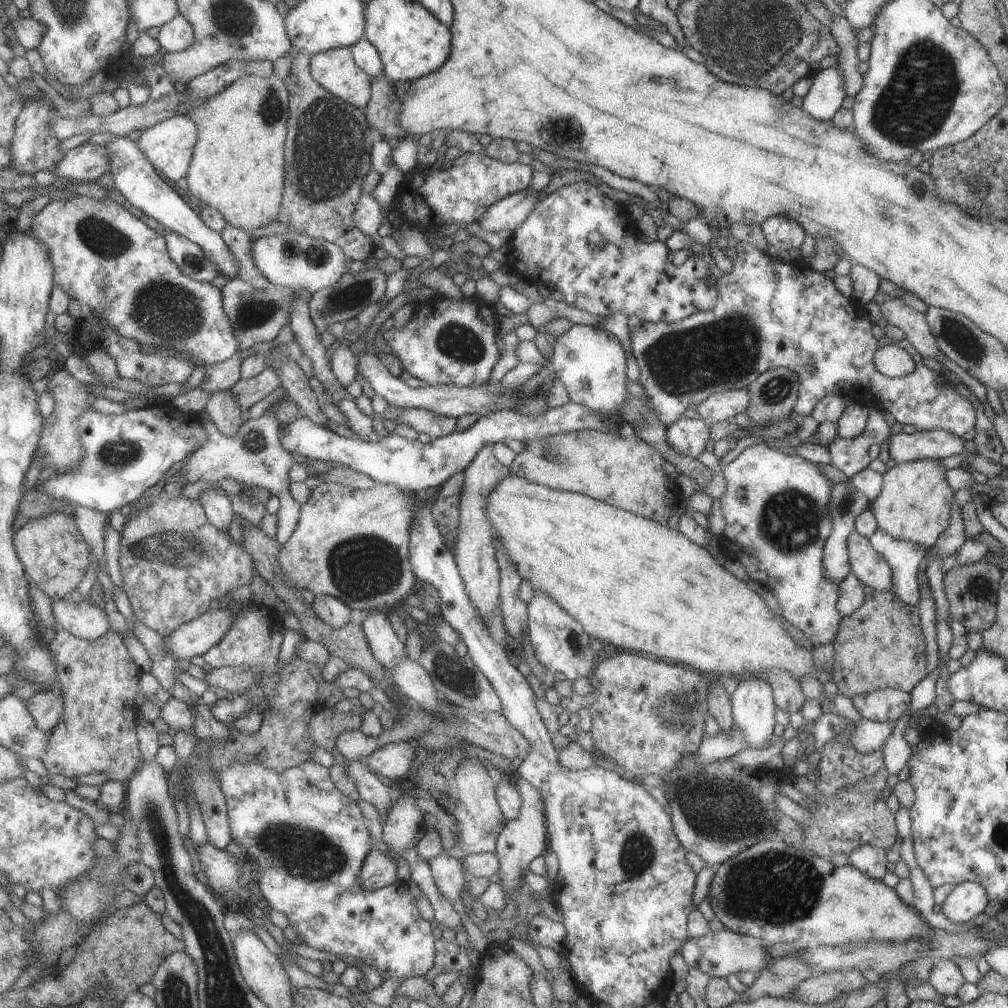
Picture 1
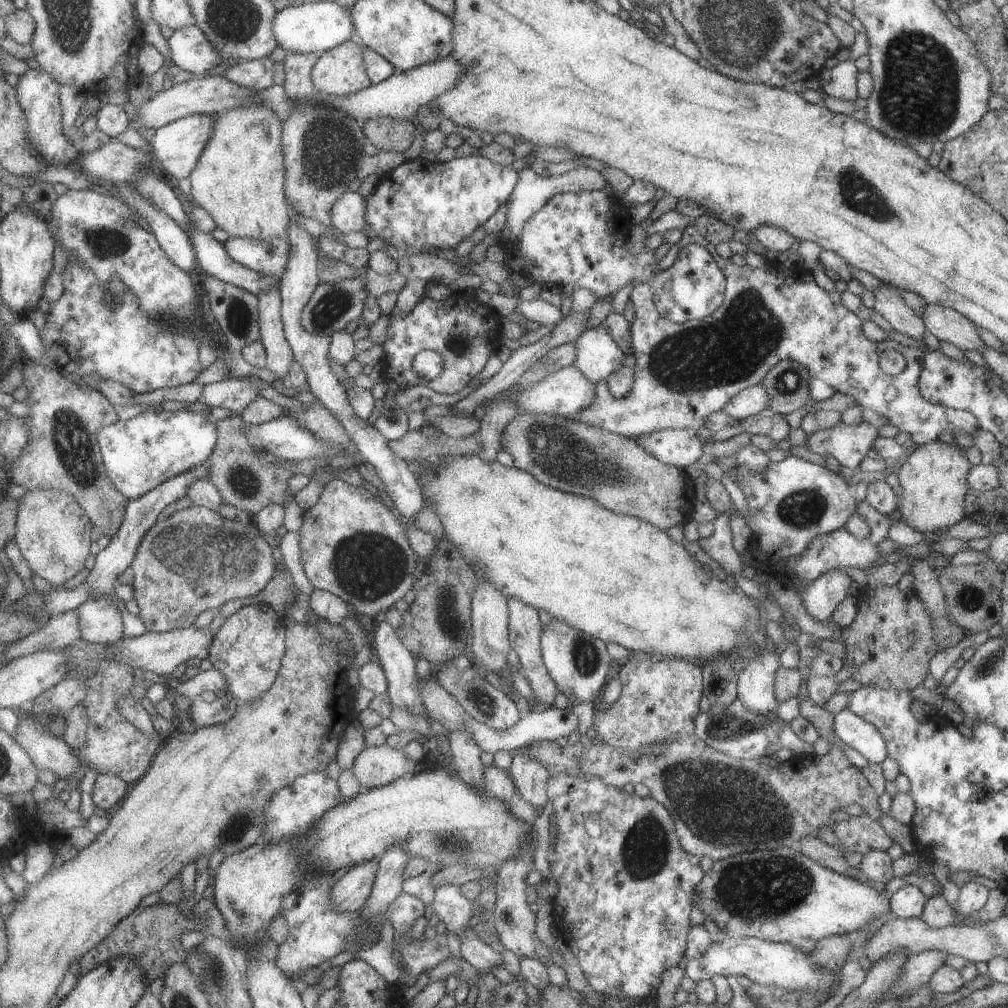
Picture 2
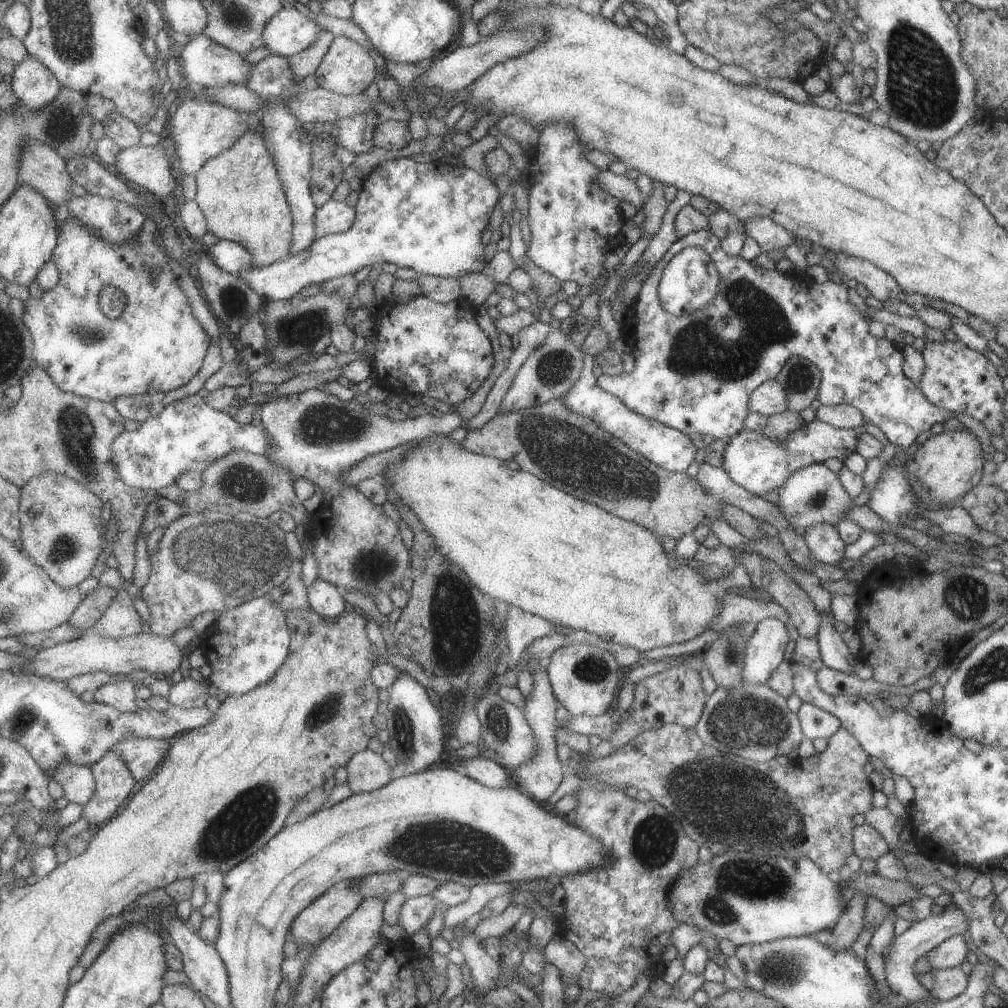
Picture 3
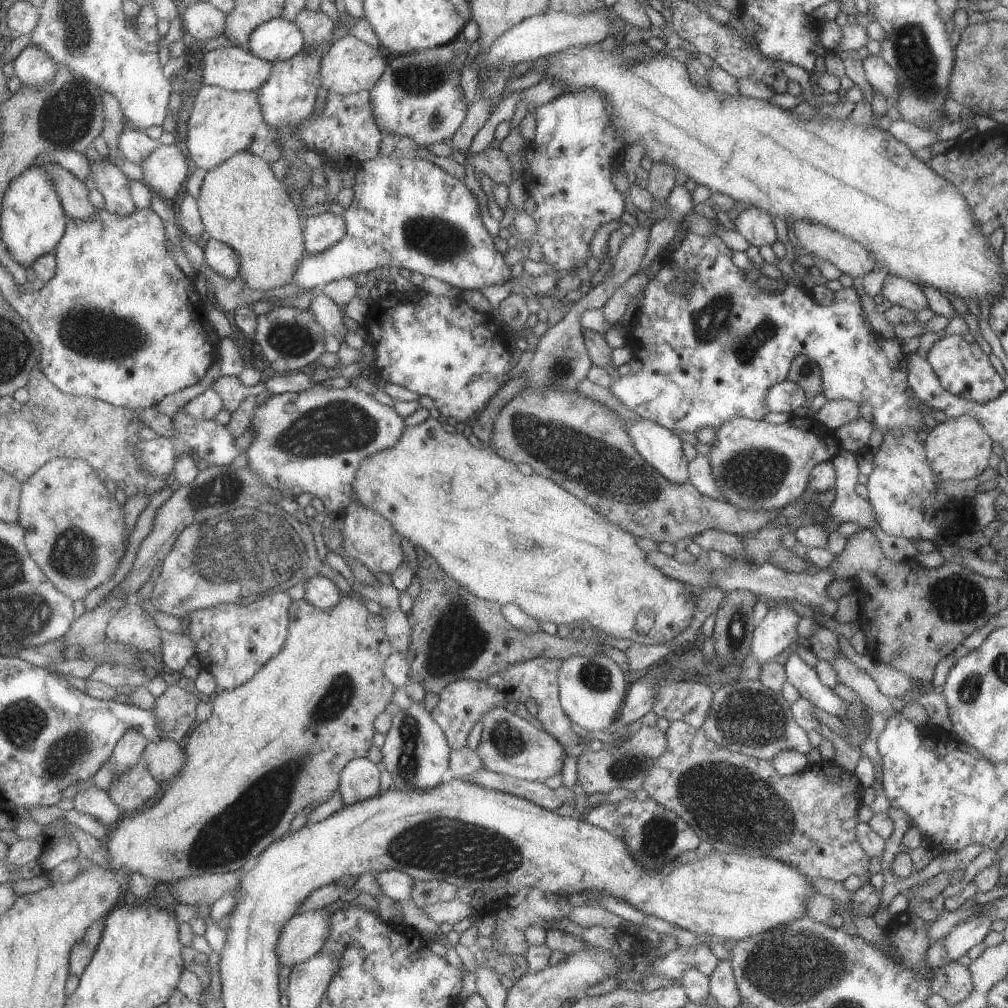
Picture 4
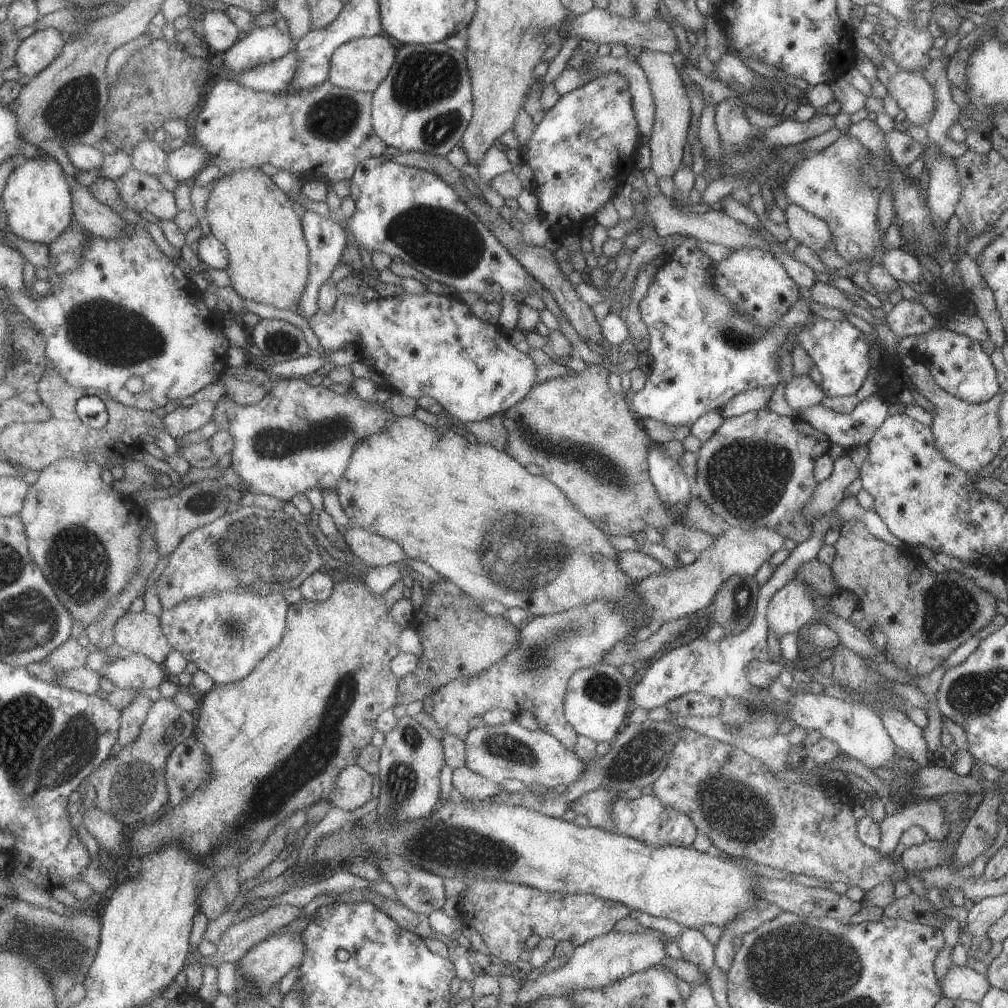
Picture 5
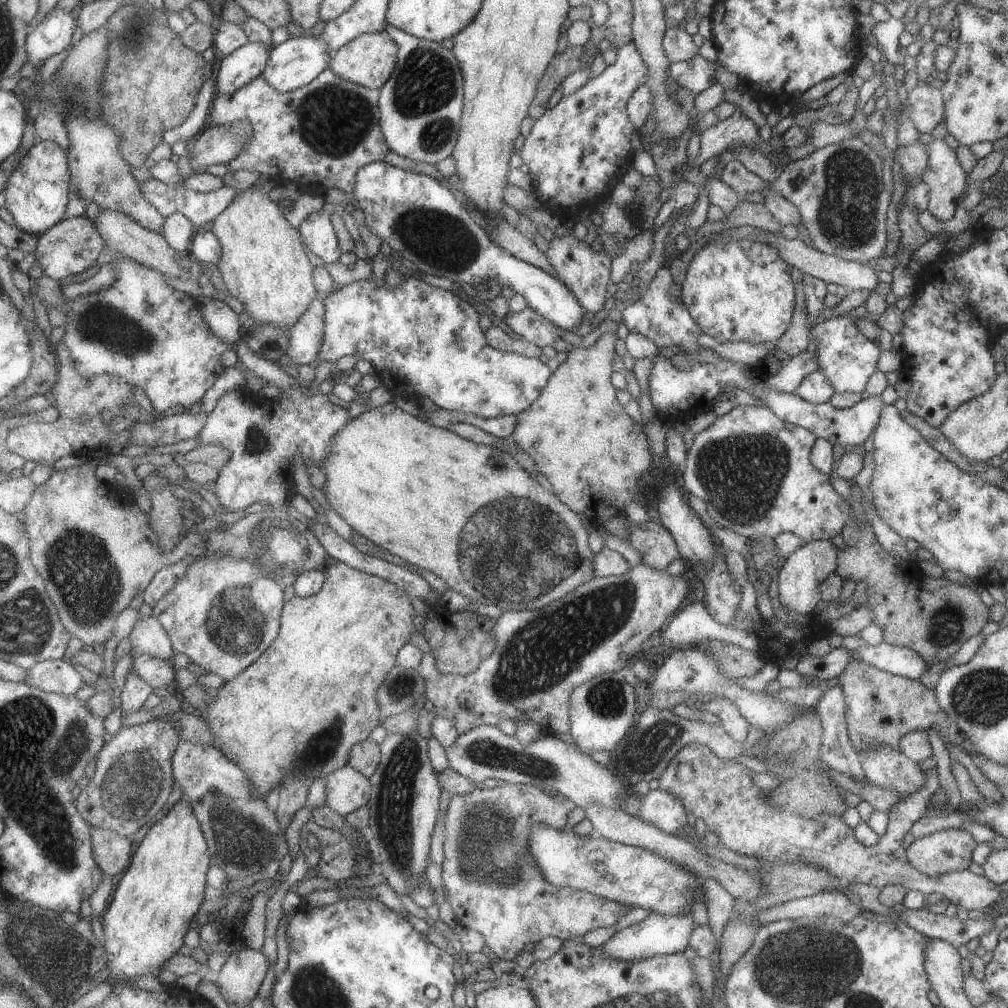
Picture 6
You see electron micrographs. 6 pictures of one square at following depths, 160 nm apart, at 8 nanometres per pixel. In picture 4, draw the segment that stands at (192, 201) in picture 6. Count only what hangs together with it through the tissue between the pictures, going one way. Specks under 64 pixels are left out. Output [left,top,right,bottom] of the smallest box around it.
[90,158,138,216]

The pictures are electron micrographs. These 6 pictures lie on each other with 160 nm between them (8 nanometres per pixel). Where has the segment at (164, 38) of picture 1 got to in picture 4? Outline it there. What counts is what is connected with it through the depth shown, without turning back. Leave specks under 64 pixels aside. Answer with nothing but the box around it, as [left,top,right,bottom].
[203,45,275,91]

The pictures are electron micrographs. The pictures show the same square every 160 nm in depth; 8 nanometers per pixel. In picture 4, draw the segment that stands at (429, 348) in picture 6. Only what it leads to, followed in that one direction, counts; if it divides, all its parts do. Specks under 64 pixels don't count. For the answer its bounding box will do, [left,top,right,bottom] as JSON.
[371,293,515,427]

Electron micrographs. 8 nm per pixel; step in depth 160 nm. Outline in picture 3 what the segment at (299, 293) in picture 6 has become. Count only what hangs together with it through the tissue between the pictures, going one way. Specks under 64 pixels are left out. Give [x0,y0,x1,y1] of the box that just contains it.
[195,132,294,269]

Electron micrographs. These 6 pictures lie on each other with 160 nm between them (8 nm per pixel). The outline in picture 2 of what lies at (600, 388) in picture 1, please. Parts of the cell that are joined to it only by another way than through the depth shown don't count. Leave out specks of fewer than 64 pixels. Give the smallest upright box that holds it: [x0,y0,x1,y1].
[573,324,624,386]

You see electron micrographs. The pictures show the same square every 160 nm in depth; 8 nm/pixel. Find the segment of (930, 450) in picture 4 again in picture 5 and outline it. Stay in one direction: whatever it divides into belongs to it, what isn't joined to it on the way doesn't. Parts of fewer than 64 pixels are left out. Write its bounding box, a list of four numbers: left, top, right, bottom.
[901,357,1002,475]

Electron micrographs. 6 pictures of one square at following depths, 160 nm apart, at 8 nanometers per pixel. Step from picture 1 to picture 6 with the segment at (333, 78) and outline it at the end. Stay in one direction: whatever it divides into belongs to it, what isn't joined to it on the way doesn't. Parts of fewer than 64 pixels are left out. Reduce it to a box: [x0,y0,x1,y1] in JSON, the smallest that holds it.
[330,32,398,89]

